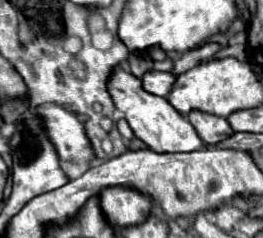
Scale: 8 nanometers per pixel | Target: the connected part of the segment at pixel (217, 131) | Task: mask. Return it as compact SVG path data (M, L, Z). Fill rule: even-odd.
M190 112L188 116L190 124L196 128L198 136L202 136L202 140L210 146L220 144L224 138L232 136L234 130L228 124L226 118L214 116L214 114L206 114L206 112Z

